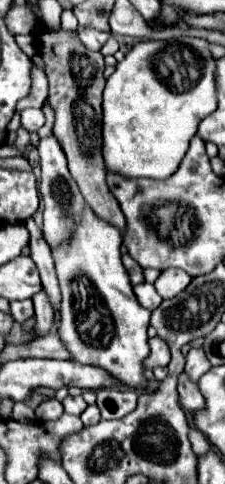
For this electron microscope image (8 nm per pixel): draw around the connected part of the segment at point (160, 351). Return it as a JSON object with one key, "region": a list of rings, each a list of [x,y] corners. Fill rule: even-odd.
{"region":[[[151,338],[151,354],[149,360],[145,360],[145,366],[149,370],[157,368],[157,366],[167,366],[171,362],[171,354],[169,354],[169,346],[165,340],[161,338]]]}

